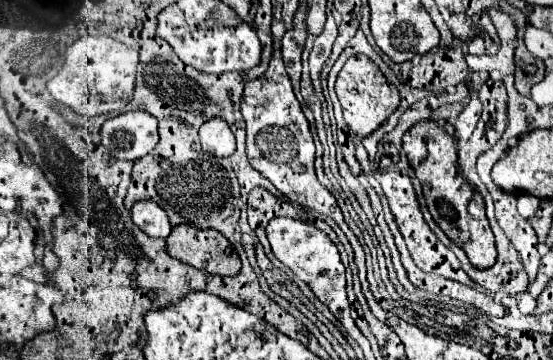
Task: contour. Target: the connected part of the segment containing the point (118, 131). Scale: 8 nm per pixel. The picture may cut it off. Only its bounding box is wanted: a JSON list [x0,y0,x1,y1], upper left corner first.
[100,110,158,160]

